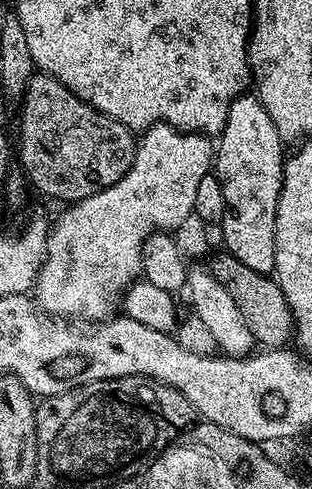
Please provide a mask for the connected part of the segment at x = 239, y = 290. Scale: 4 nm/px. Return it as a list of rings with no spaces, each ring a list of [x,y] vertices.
[[[215,253],[209,262],[209,270],[221,285],[229,292],[229,297],[237,301],[237,309],[241,309],[241,317],[249,324],[256,344],[263,349],[283,349],[292,342],[295,329],[295,318],[285,301],[285,293],[281,293],[279,284],[271,275],[262,275],[249,265],[241,265],[237,257],[226,253]]]

